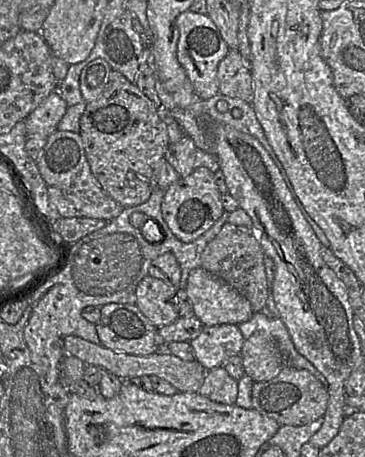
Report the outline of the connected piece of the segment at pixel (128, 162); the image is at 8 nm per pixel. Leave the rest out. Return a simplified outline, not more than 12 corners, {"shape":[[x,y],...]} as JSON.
{"shape":[[112,70],[79,134],[123,208],[146,202],[170,144],[162,114]]}

